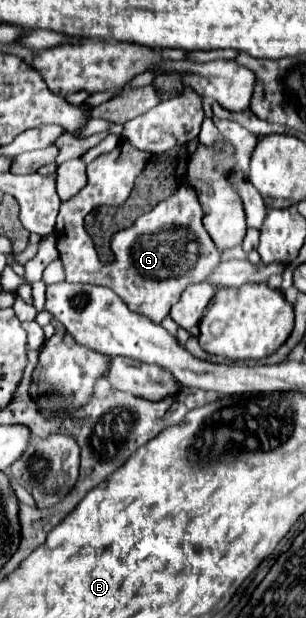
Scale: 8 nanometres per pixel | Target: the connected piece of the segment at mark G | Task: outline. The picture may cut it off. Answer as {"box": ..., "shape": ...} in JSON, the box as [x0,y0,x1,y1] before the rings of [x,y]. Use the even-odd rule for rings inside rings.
{"box":[56,142,220,324],"shape":[[[120,142],[112,152],[90,162],[86,186],[60,206],[56,240],[66,282],[106,286],[114,290],[130,310],[148,316],[154,320],[154,324],[160,324],[168,316],[170,308],[180,300],[186,286],[204,282],[208,274],[220,264],[220,252],[214,248],[214,242],[202,226],[202,210],[196,192],[188,184],[180,184],[172,198],[162,200],[150,214],[140,216],[130,228],[116,232],[112,236],[112,252],[116,256],[112,264],[106,264],[98,258],[93,240],[84,230],[84,216],[92,208],[120,206],[128,200],[134,180],[142,172],[148,158],[150,154],[136,150],[128,142]]]}

